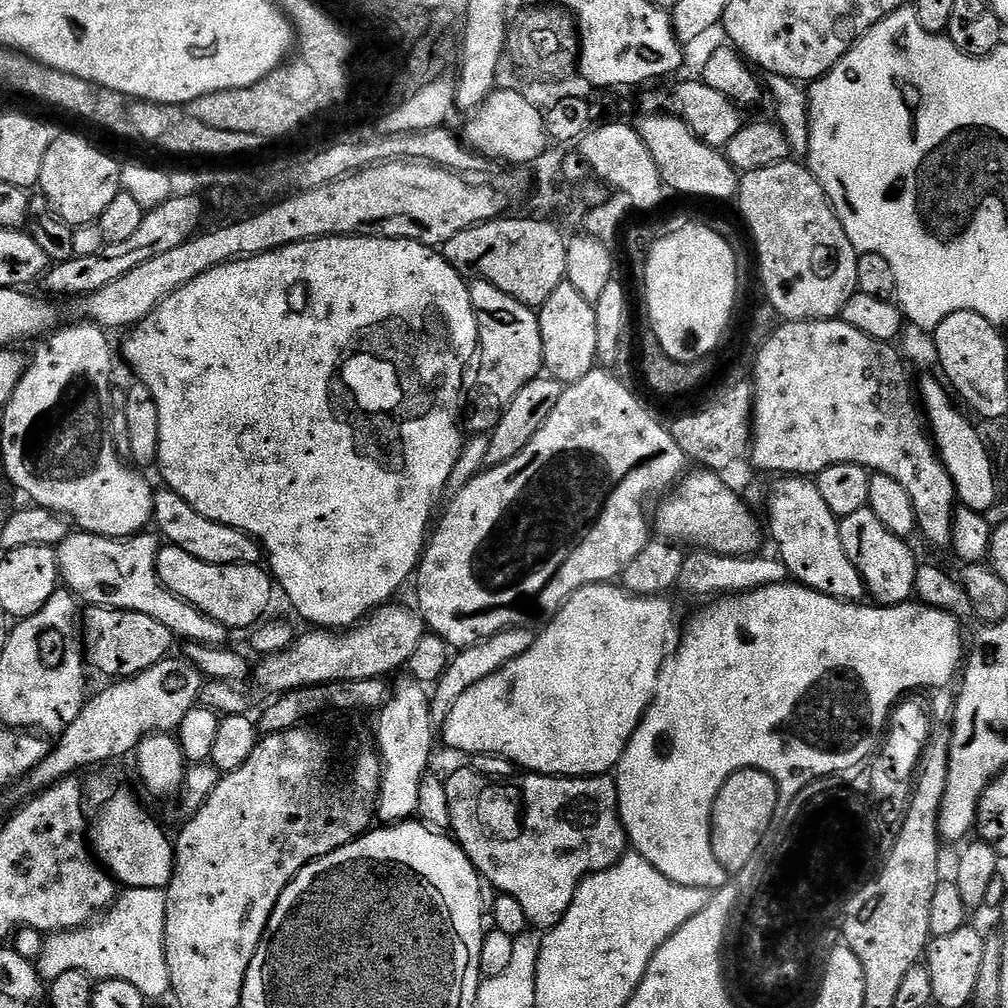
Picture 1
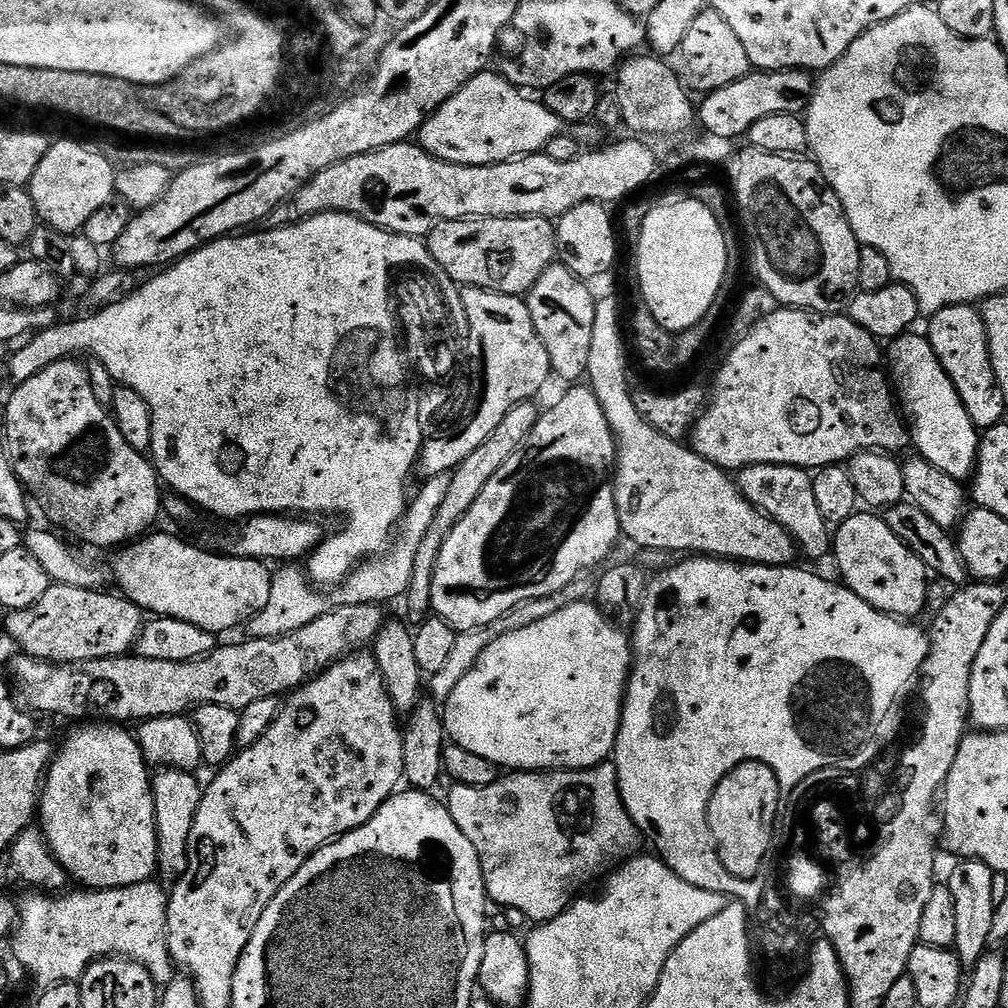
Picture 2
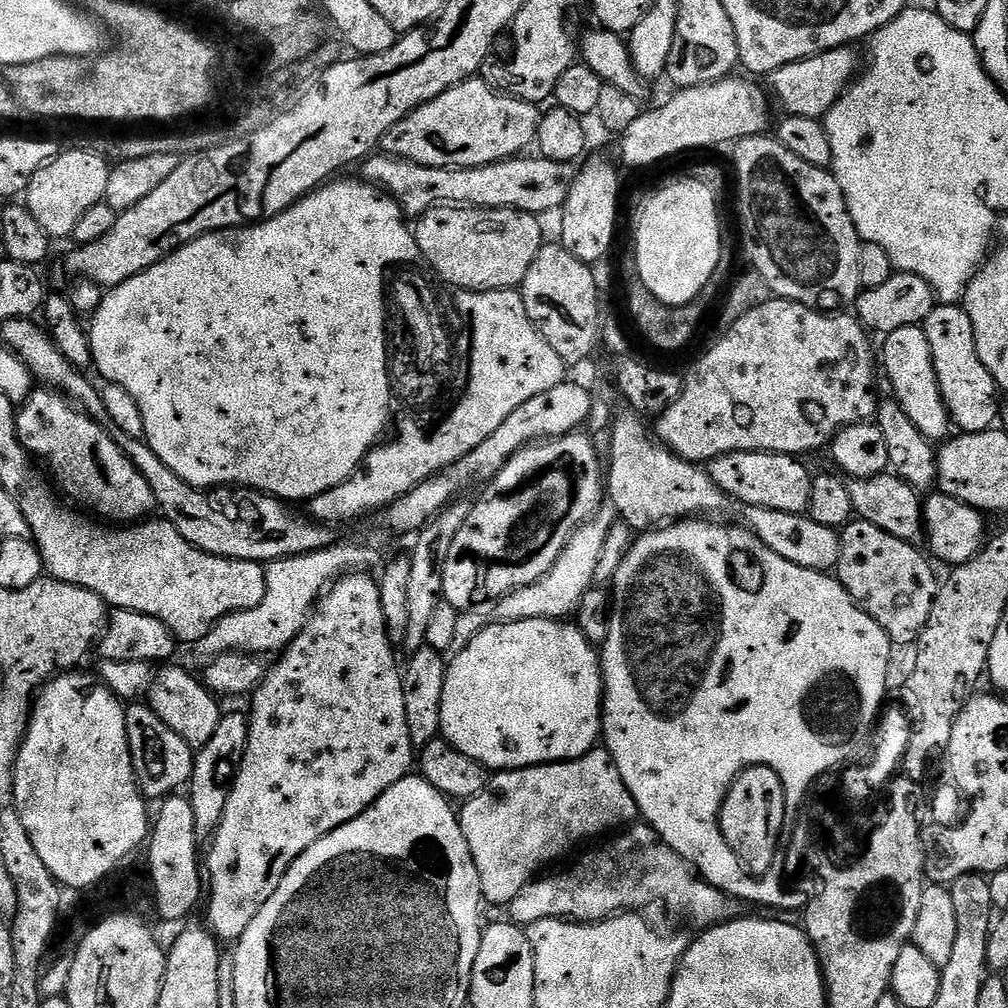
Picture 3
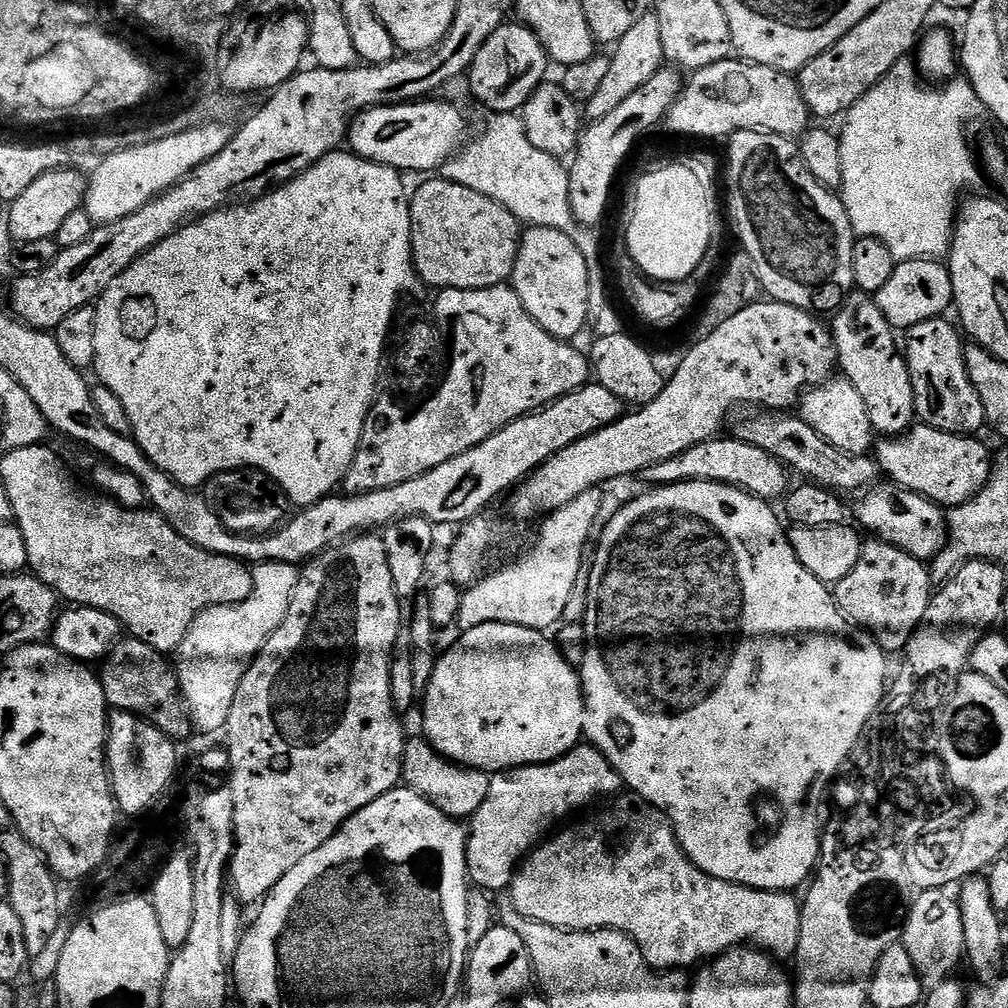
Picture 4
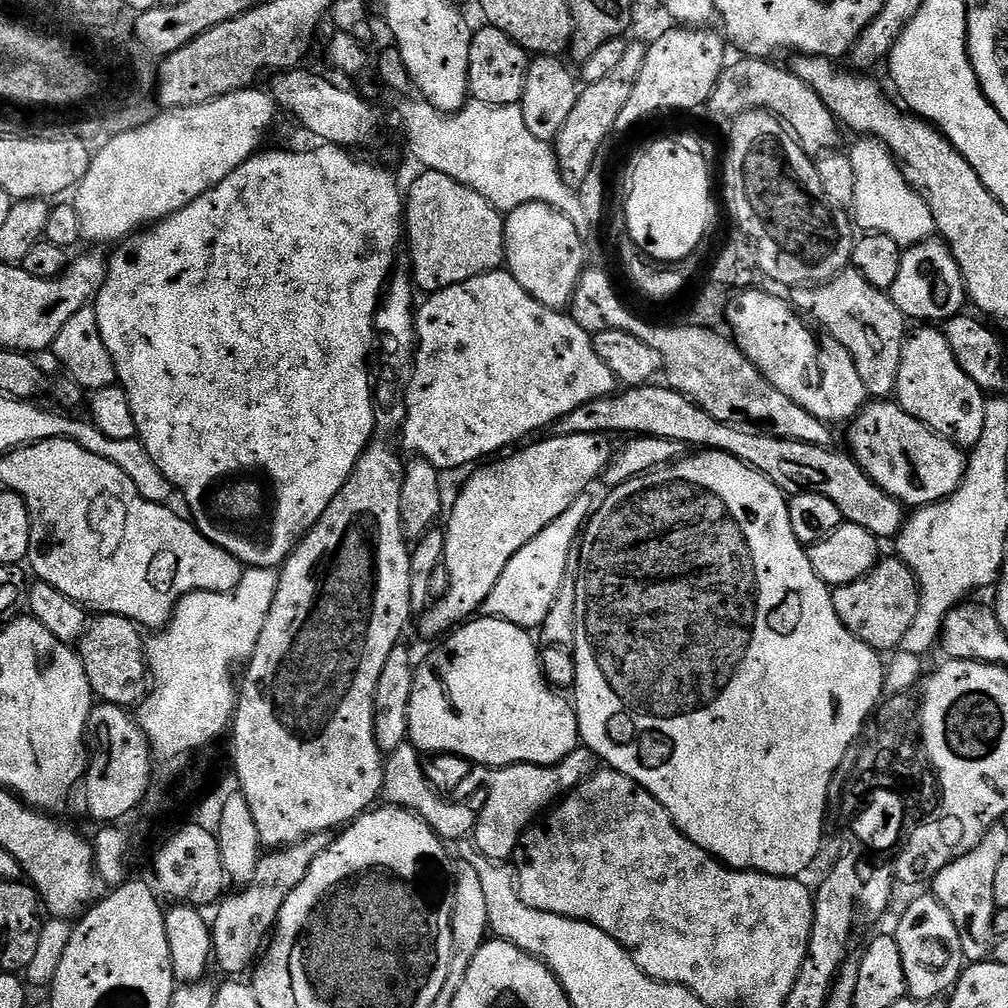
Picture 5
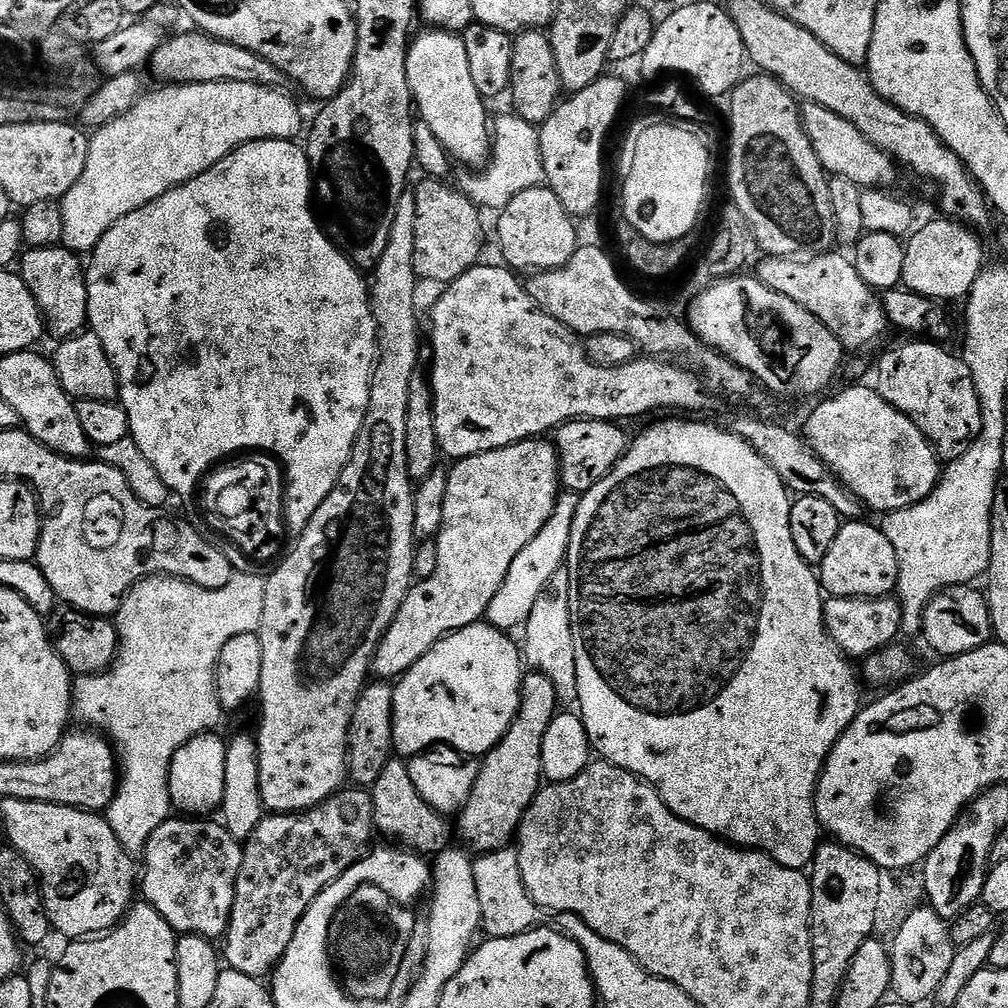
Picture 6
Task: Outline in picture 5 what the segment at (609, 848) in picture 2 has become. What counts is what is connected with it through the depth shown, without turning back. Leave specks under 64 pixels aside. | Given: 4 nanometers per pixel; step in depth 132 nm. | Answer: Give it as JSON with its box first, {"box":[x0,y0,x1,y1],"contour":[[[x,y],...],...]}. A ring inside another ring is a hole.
{"box":[475,746,598,861],"contour":[[[578,746],[557,764],[509,764],[506,768],[495,769],[486,784],[486,806],[482,806],[476,823],[475,851],[483,854],[487,860],[507,861],[515,853],[524,831],[537,817],[551,809],[573,788],[577,788],[597,768],[598,757],[588,748]]]}

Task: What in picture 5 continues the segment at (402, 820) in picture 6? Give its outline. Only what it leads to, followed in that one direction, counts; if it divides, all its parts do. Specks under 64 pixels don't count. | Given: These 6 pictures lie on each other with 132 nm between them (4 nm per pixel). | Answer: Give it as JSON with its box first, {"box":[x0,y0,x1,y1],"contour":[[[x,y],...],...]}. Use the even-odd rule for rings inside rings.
{"box":[383,742,487,842],"contour":[[[406,742],[398,746],[398,750],[387,753],[384,762],[384,790],[383,799],[391,807],[404,808],[422,818],[445,842],[464,840],[473,835],[476,823],[480,817],[482,806],[486,806],[487,791],[476,792],[468,800],[451,800],[442,796],[440,792],[427,780],[424,773],[422,753],[415,744]]]}

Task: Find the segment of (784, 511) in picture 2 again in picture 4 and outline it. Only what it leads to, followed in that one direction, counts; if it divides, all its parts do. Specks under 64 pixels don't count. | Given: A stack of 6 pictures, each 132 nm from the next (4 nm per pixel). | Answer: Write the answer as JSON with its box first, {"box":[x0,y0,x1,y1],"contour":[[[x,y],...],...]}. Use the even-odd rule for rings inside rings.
{"box":[642,434,790,502],"contour":[[[721,434],[712,440],[698,442],[698,446],[690,446],[690,450],[682,454],[674,454],[674,458],[654,462],[643,472],[642,480],[645,480],[645,485],[648,486],[677,484],[687,480],[709,480],[729,484],[763,500],[776,502],[776,499],[779,501],[787,497],[790,491],[788,476],[790,477],[789,469],[770,454],[766,454],[766,450],[758,450],[758,446],[750,446],[750,442],[737,440],[735,435]]]}

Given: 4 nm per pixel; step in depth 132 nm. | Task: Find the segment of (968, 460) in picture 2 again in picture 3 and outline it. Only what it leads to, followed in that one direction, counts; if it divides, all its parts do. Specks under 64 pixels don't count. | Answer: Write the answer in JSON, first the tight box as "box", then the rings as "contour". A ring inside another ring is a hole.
{"box":[880,325,952,442],"contour":[[[921,325],[903,327],[885,335],[880,353],[882,370],[894,390],[893,399],[902,406],[903,412],[919,432],[931,442],[942,442],[949,437],[952,423],[941,400],[934,374],[933,358],[930,346],[926,341],[925,332]]]}

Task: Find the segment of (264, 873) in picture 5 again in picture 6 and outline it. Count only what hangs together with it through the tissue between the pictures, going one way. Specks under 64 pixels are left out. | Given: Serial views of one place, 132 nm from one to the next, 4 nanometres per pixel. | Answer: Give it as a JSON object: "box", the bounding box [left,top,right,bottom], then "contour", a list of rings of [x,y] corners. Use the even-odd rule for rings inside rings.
{"box":[222,786,374,980],"contour":[[[356,786],[335,792],[326,802],[305,812],[265,815],[258,822],[254,834],[243,845],[244,857],[234,886],[233,910],[229,916],[228,929],[222,937],[223,963],[228,968],[238,970],[238,974],[246,974],[255,980],[264,978],[264,975],[267,977],[289,949],[294,930],[297,929],[298,922],[302,922],[314,898],[318,898],[326,886],[330,886],[342,874],[346,874],[350,866],[360,861],[360,857],[369,851],[368,843],[372,836],[374,837],[372,793]]]}

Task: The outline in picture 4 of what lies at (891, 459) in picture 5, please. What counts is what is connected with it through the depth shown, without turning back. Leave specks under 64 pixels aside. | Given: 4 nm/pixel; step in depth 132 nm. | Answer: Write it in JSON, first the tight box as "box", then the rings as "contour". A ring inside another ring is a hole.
{"box":[874,422,994,510],"contour":[[[920,422],[908,429],[902,436],[889,436],[881,439],[874,448],[874,459],[880,465],[881,473],[891,483],[900,487],[922,494],[930,498],[935,504],[951,510],[965,504],[970,498],[974,498],[988,484],[994,471],[993,453],[988,453],[988,448],[982,441],[976,440],[975,435],[956,436],[952,432],[943,432],[937,428],[931,428],[929,424]]]}

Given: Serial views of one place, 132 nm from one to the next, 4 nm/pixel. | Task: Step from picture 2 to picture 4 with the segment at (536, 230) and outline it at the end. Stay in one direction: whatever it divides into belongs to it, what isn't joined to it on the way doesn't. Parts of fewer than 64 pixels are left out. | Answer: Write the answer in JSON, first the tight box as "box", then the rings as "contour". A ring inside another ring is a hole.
{"box":[410,178,522,290],"contour":[[[443,178],[426,181],[417,192],[411,193],[410,203],[412,205],[410,210],[412,255],[410,258],[416,264],[415,272],[420,275],[427,287],[482,290],[499,288],[511,281],[520,250],[522,224],[509,208],[486,198],[486,194],[478,194],[478,190],[458,186],[458,182],[450,182]]]}

